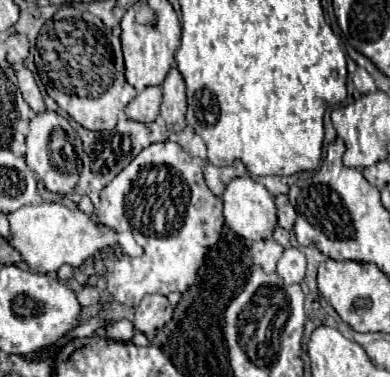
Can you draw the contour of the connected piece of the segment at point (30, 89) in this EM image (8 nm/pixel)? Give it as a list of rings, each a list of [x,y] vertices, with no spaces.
[[[25,64],[17,66],[17,80],[19,80],[19,90],[23,92],[23,98],[25,102],[33,108],[33,112],[43,112],[45,110],[45,104],[43,104],[43,98],[41,98],[41,92],[39,92],[39,86],[35,84],[33,80],[33,74],[29,72],[29,68]]]

